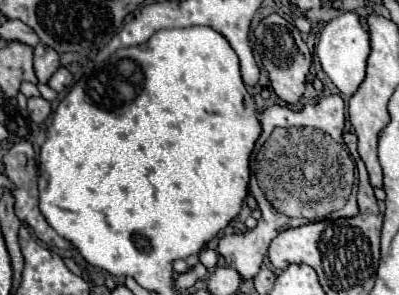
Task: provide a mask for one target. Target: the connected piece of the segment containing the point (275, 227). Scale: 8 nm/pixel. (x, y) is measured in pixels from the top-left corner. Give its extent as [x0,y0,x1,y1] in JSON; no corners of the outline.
[218,179,308,279]

